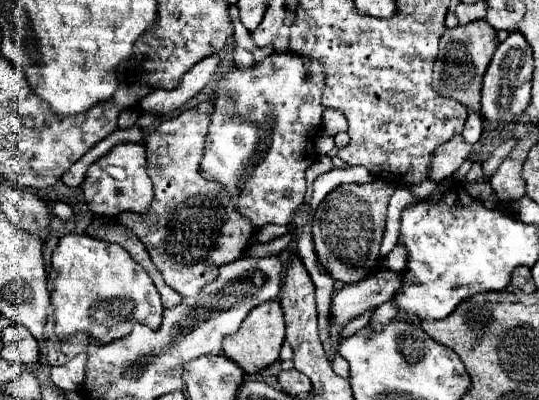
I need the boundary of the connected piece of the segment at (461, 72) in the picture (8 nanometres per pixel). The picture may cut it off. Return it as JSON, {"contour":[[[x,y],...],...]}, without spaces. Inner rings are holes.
{"contour":[[[470,22],[466,26],[448,28],[440,40],[440,54],[434,62],[434,90],[444,96],[460,102],[464,108],[476,112],[482,116],[480,110],[480,90],[482,90],[482,78],[486,74],[486,68],[494,56],[494,50],[498,46],[496,30],[486,22]]]}

